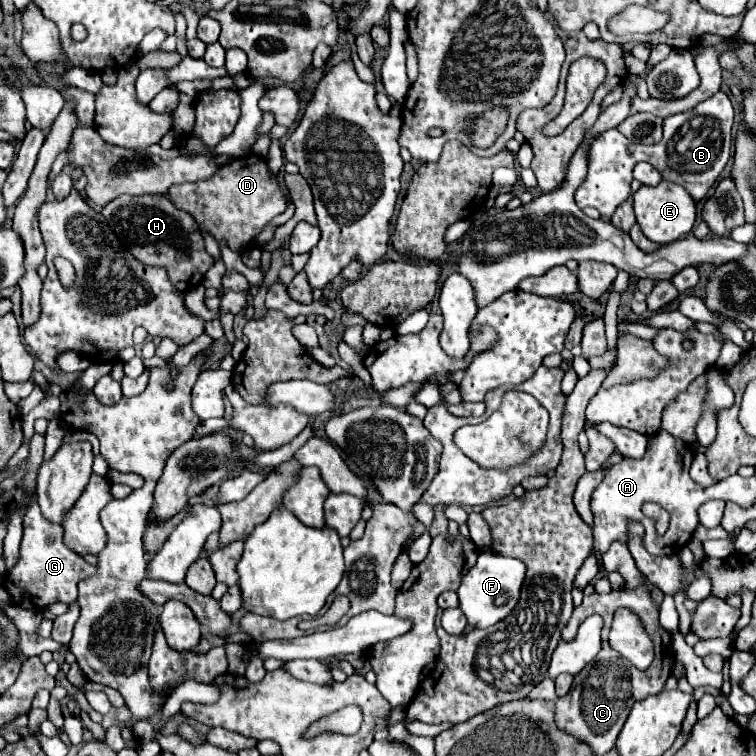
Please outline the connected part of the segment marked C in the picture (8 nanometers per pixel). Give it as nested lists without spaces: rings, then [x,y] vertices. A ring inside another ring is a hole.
[[[646,585],[634,587],[634,589],[620,589],[620,591],[612,591],[608,595],[600,595],[600,593],[592,593],[588,597],[584,597],[582,605],[574,609],[568,625],[561,631],[563,641],[570,642],[576,636],[580,624],[584,621],[584,617],[588,615],[602,615],[604,617],[604,629],[602,629],[602,651],[596,657],[596,661],[592,661],[590,665],[586,665],[578,675],[574,675],[574,683],[572,689],[568,691],[568,695],[560,697],[556,701],[556,723],[560,729],[568,731],[570,735],[576,735],[580,741],[588,743],[594,749],[594,755],[604,755],[604,751],[610,751],[616,745],[618,733],[626,723],[626,717],[632,709],[632,705],[638,699],[644,699],[648,695],[656,695],[664,689],[666,679],[672,675],[674,669],[674,653],[672,653],[672,637],[668,631],[664,631],[660,627],[658,621],[658,613],[660,607],[652,601],[650,591]],[[618,607],[630,607],[634,609],[640,619],[642,625],[646,629],[646,633],[652,637],[654,641],[654,649],[656,649],[656,657],[652,661],[652,665],[646,671],[636,669],[630,661],[622,659],[610,645],[608,645],[608,629],[612,623],[612,615]]]

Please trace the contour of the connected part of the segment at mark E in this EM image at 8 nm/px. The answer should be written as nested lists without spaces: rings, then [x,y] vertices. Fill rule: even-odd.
[[[638,163],[634,167],[634,179],[638,179],[642,183],[642,187],[634,193],[636,221],[642,229],[642,233],[650,241],[666,245],[666,243],[672,243],[692,231],[694,221],[696,221],[696,203],[692,199],[692,195],[682,185],[662,181],[660,171],[648,163]],[[646,185],[656,185],[656,187],[646,187]]]

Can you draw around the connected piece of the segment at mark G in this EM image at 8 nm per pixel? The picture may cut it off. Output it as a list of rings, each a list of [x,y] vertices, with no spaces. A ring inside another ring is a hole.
[[[32,503],[24,515],[24,537],[22,537],[18,561],[12,569],[8,569],[6,579],[20,585],[30,597],[38,599],[42,607],[48,607],[58,601],[66,605],[74,603],[78,581],[96,575],[96,569],[88,565],[80,555],[70,551],[64,545],[62,537],[64,537],[62,527],[46,523],[46,519],[40,515],[38,503]]]

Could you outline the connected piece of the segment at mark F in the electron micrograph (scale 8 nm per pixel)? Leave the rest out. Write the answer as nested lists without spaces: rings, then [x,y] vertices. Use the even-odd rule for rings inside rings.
[[[494,551],[480,553],[476,565],[464,575],[462,585],[458,587],[460,609],[464,611],[468,625],[476,629],[486,629],[502,621],[518,605],[524,577],[526,577],[526,565],[520,559],[504,557]]]

